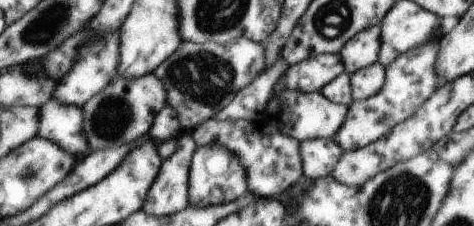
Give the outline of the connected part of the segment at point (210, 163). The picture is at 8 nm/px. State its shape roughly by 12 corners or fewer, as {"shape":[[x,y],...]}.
{"shape":[[199,146],[192,206],[234,202],[247,171],[223,146]]}

